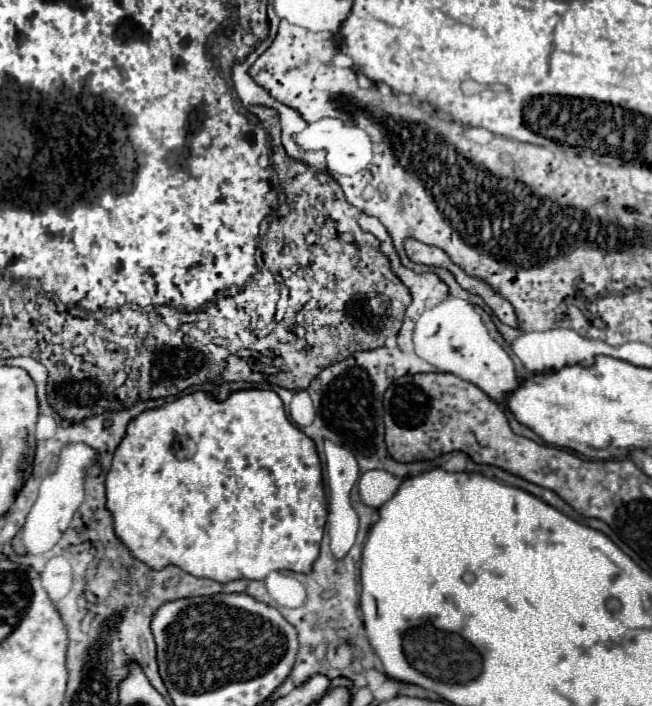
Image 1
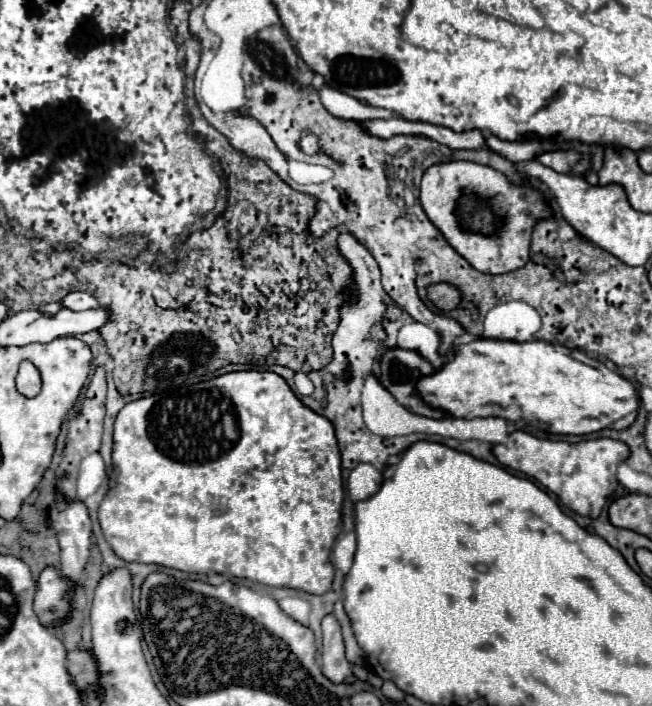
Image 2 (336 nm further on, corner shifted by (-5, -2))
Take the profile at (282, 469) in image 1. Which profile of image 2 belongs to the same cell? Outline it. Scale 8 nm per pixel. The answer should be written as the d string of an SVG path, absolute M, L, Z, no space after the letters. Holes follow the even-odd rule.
M242 370L230 372L208 382L192 384L190 388L180 388L170 394L154 394L148 398L140 398L136 402L128 402L116 416L114 422L114 446L112 446L112 480L108 494L104 496L98 508L98 520L102 524L102 532L114 552L128 562L144 562L144 564L162 564L168 568L176 568L182 572L196 574L228 574L238 578L248 578L266 586L276 588L294 588L308 594L324 594L332 588L334 566L330 564L330 550L340 534L340 512L344 500L342 476L340 476L340 450L336 448L334 426L322 414L310 410L286 380L274 372L260 370ZM158 418L158 434L148 432L150 422ZM214 508L222 508L224 514L214 514Z

